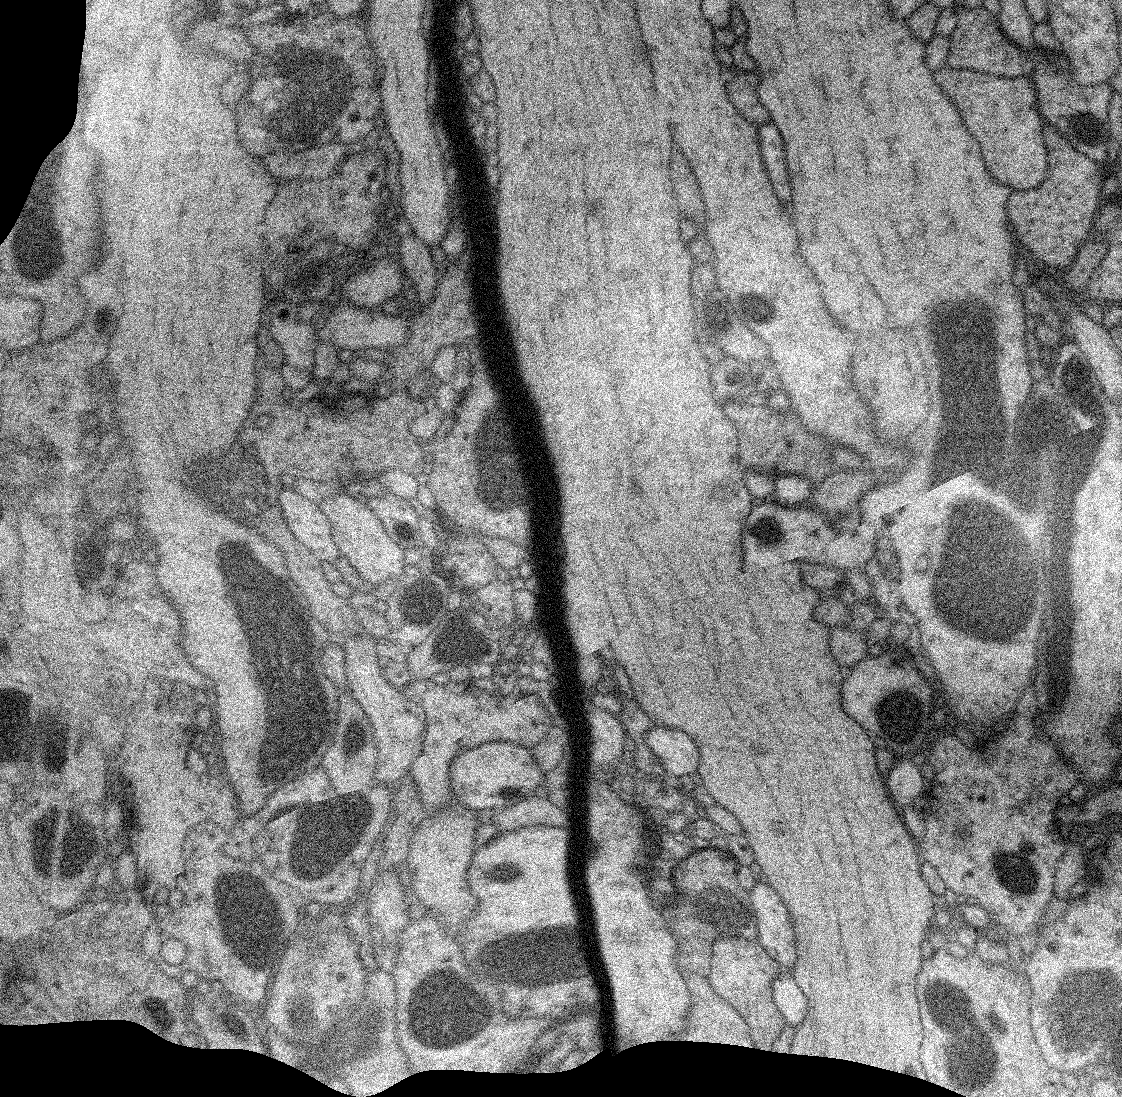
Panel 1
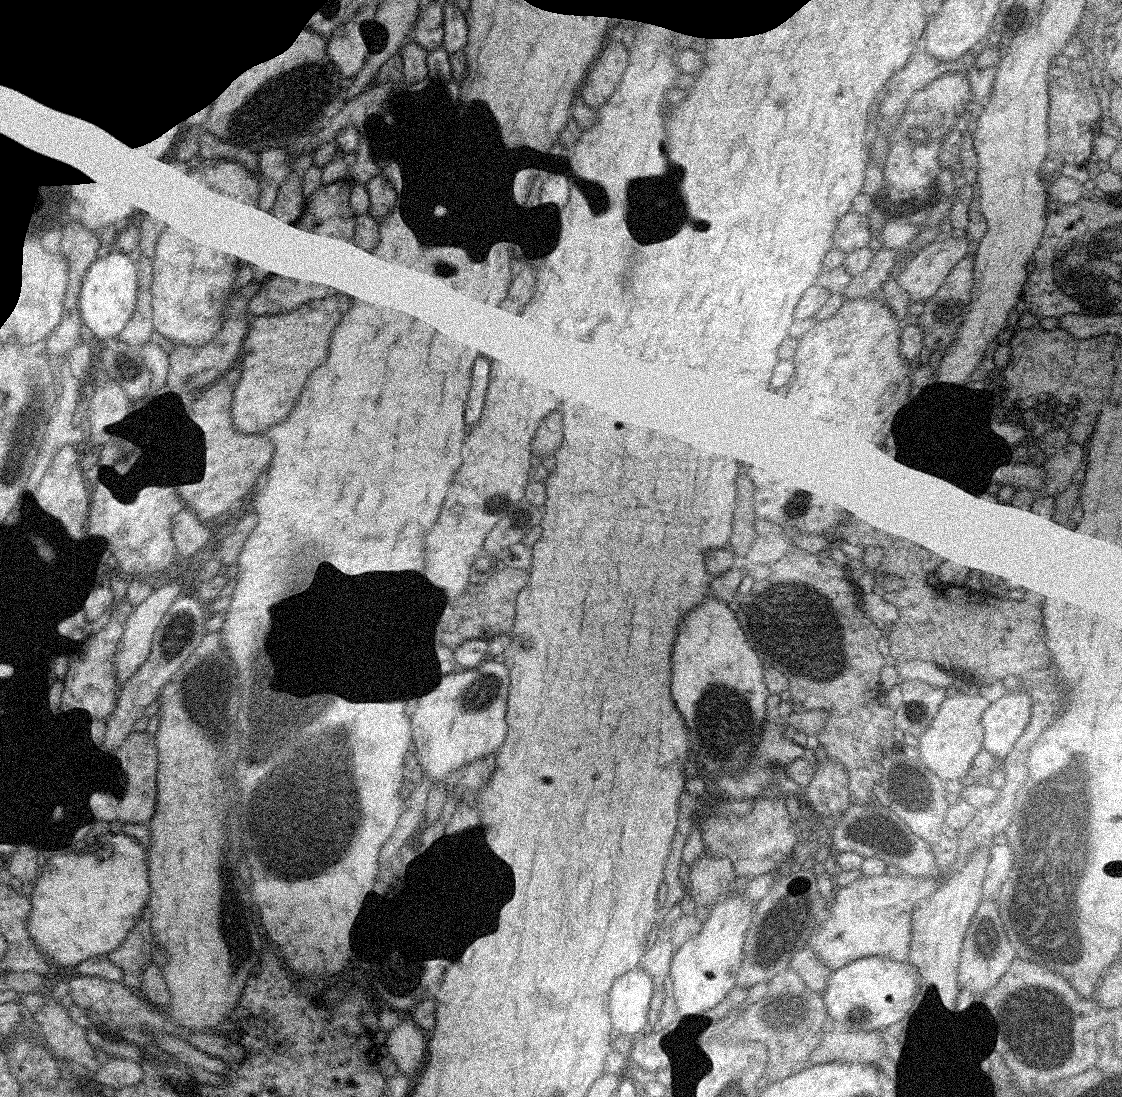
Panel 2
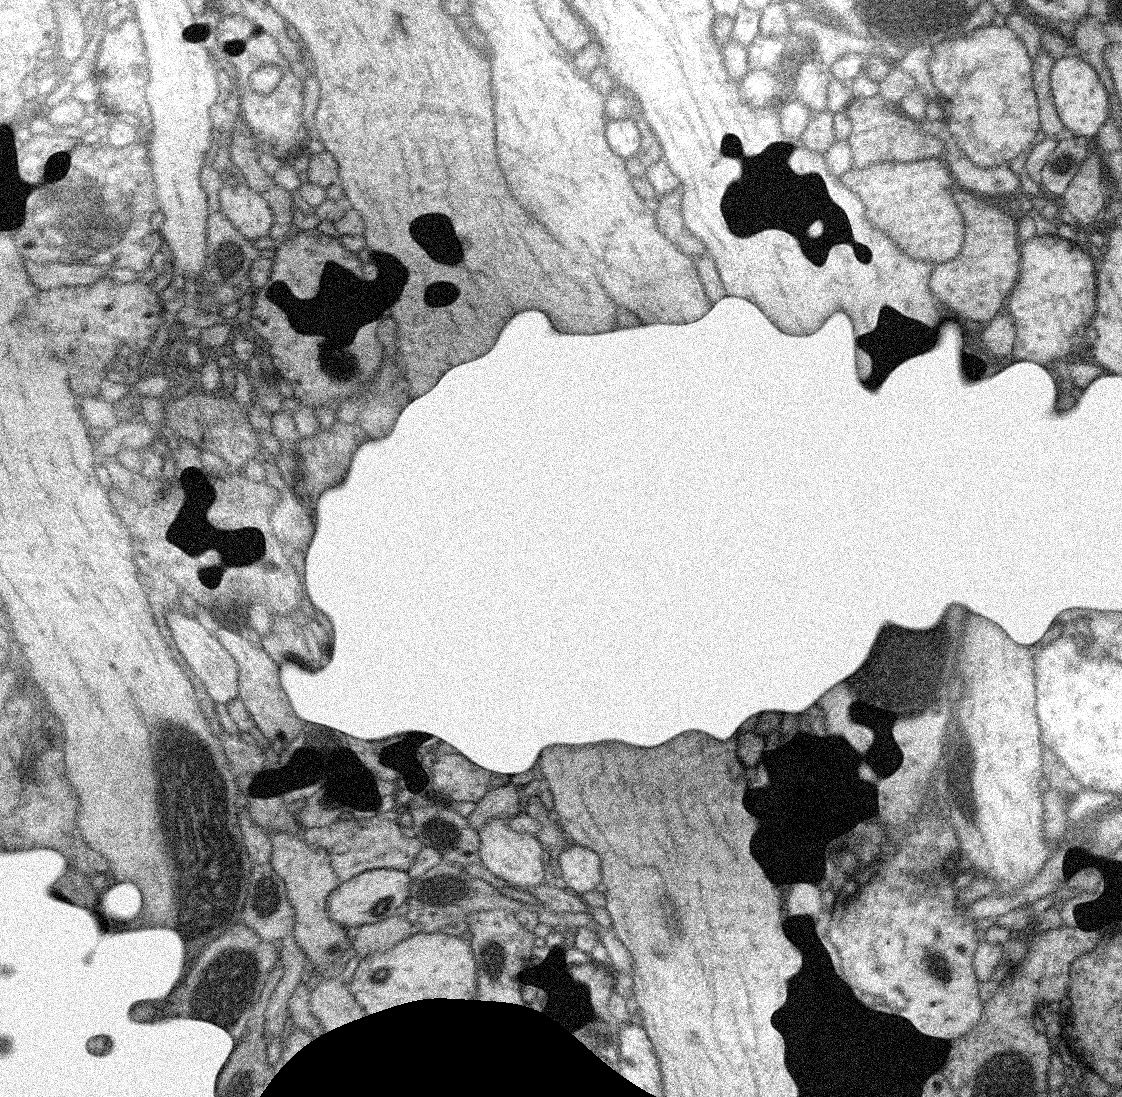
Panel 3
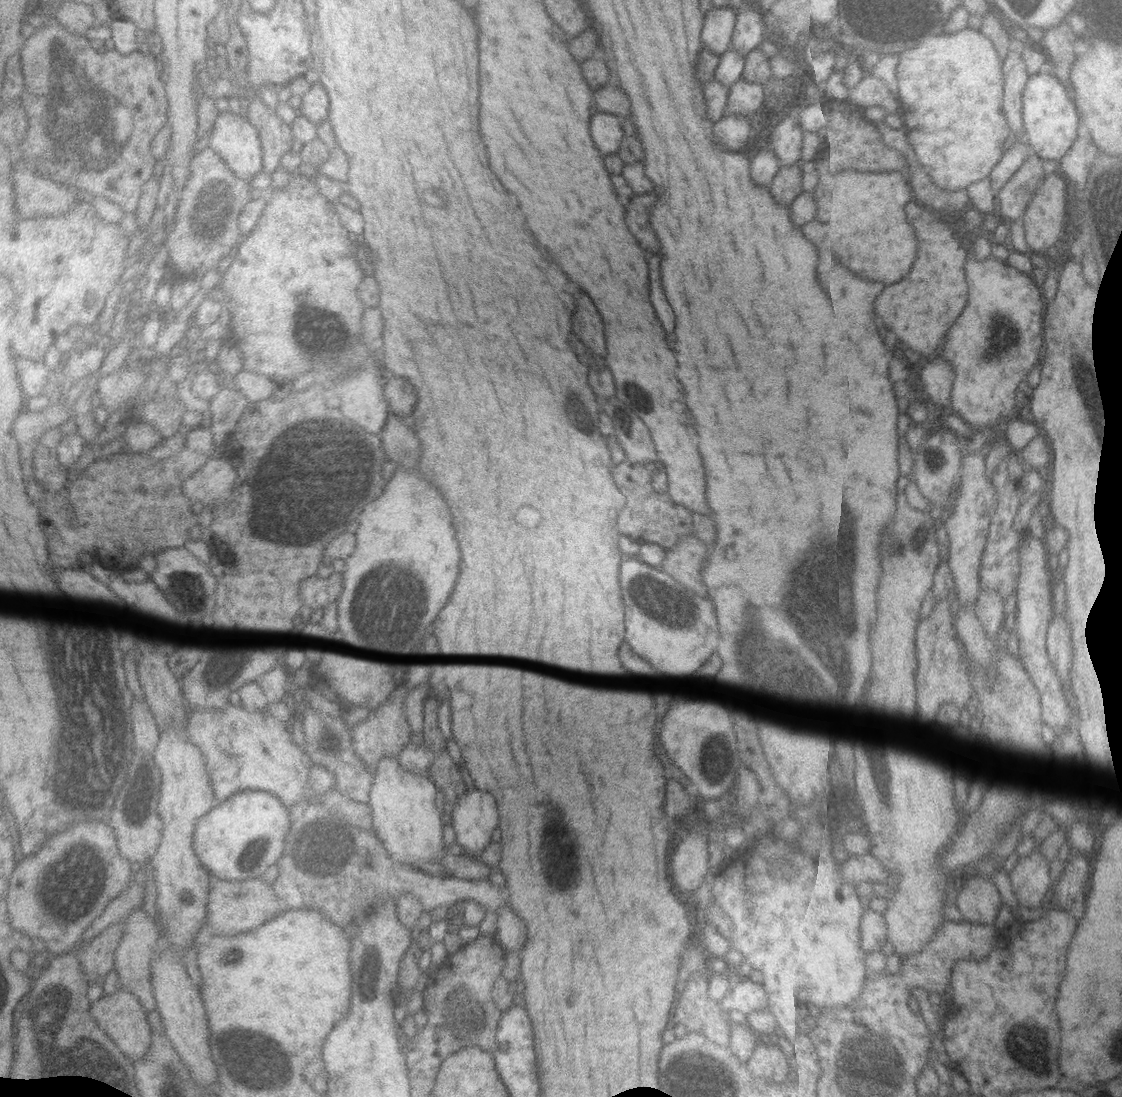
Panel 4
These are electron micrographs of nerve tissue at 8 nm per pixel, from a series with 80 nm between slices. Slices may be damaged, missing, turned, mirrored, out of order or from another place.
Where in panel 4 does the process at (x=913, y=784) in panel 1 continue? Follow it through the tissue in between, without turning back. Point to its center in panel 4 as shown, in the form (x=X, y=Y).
(x=689, y=863)

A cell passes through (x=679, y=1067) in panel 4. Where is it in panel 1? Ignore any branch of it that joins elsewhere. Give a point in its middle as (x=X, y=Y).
(x=974, y=1045)

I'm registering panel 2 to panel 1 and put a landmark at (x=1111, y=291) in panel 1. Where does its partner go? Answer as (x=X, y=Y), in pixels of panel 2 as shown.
(x=147, y=554)

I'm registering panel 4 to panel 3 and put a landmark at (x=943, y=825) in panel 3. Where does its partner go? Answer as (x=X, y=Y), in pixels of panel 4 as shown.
(x=846, y=751)

